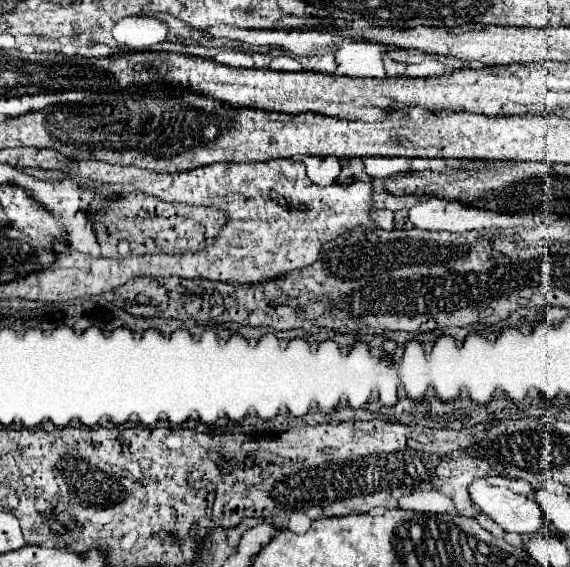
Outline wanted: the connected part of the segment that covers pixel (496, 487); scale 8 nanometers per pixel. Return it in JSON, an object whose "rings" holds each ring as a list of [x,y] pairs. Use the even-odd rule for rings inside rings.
{"rings":[[[482,476],[474,480],[468,488],[472,502],[490,516],[504,532],[516,532],[516,534],[536,534],[544,524],[544,514],[536,498],[532,498],[532,488],[526,480],[514,480],[514,478],[502,478],[502,476]]]}

